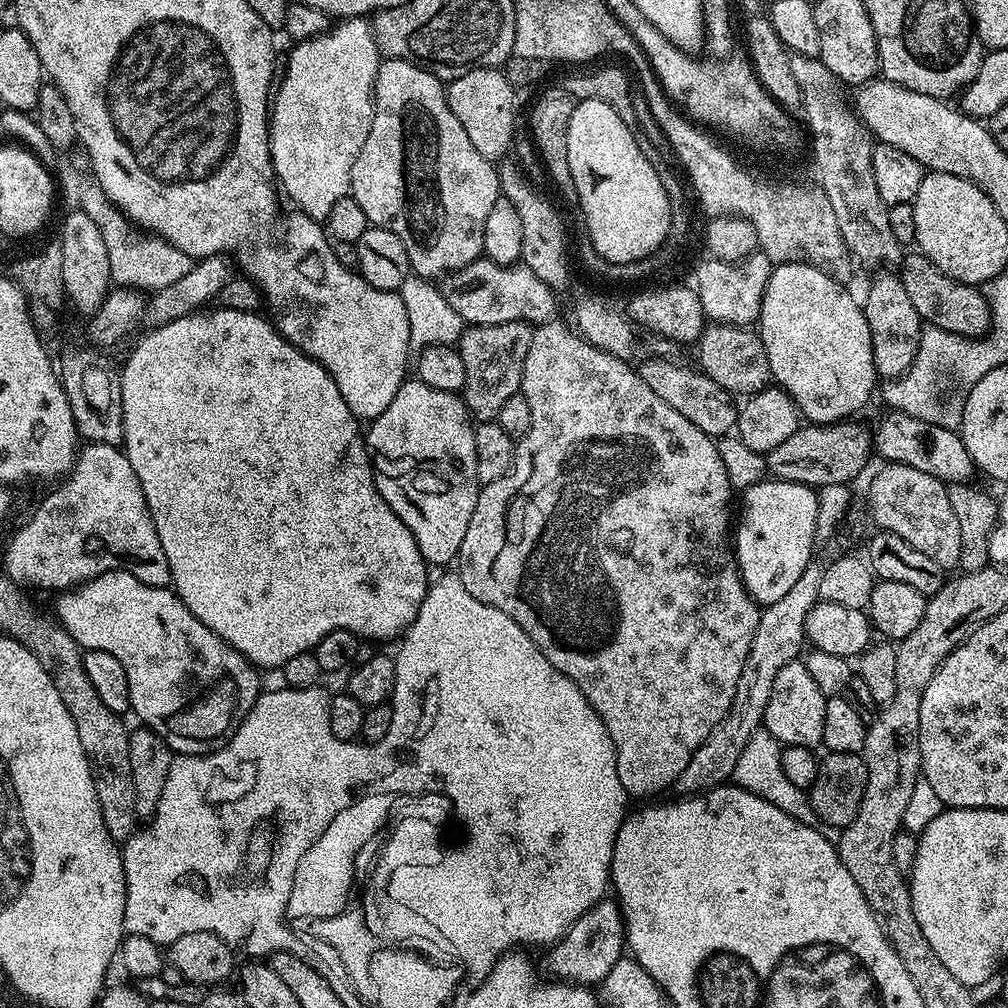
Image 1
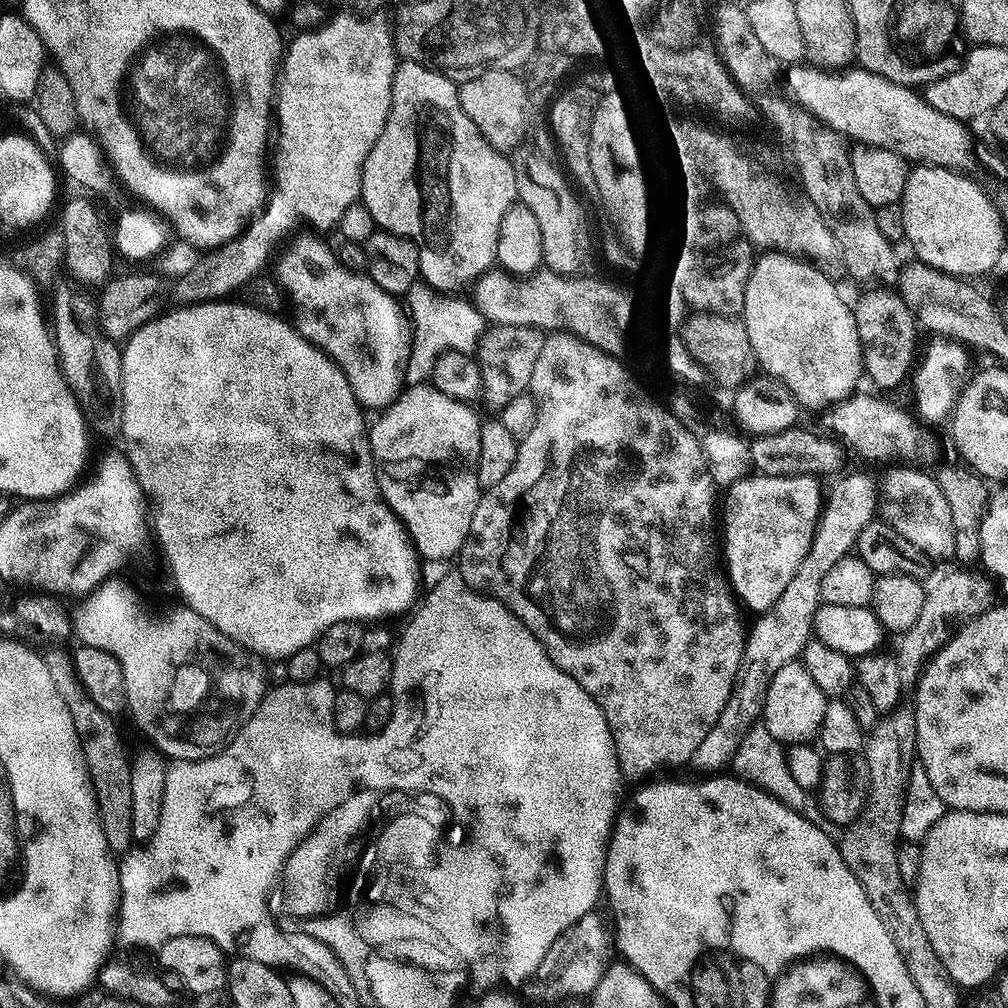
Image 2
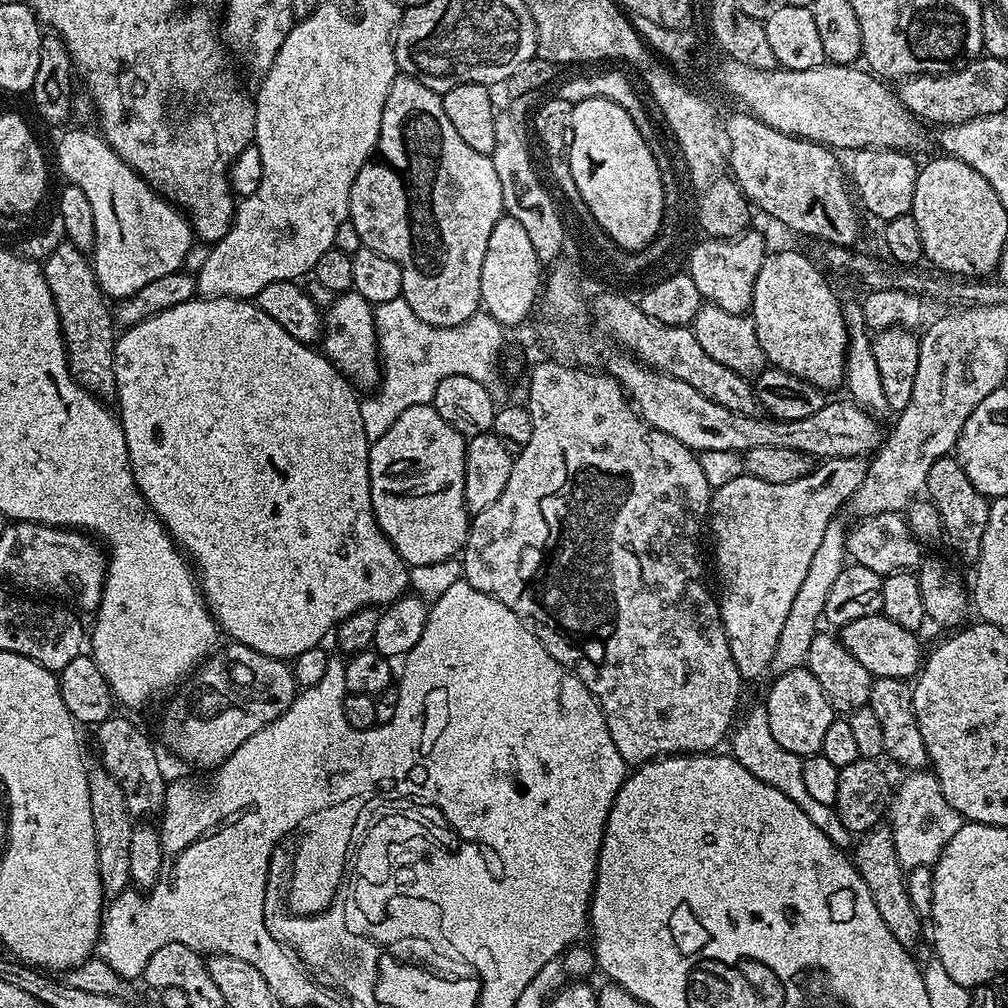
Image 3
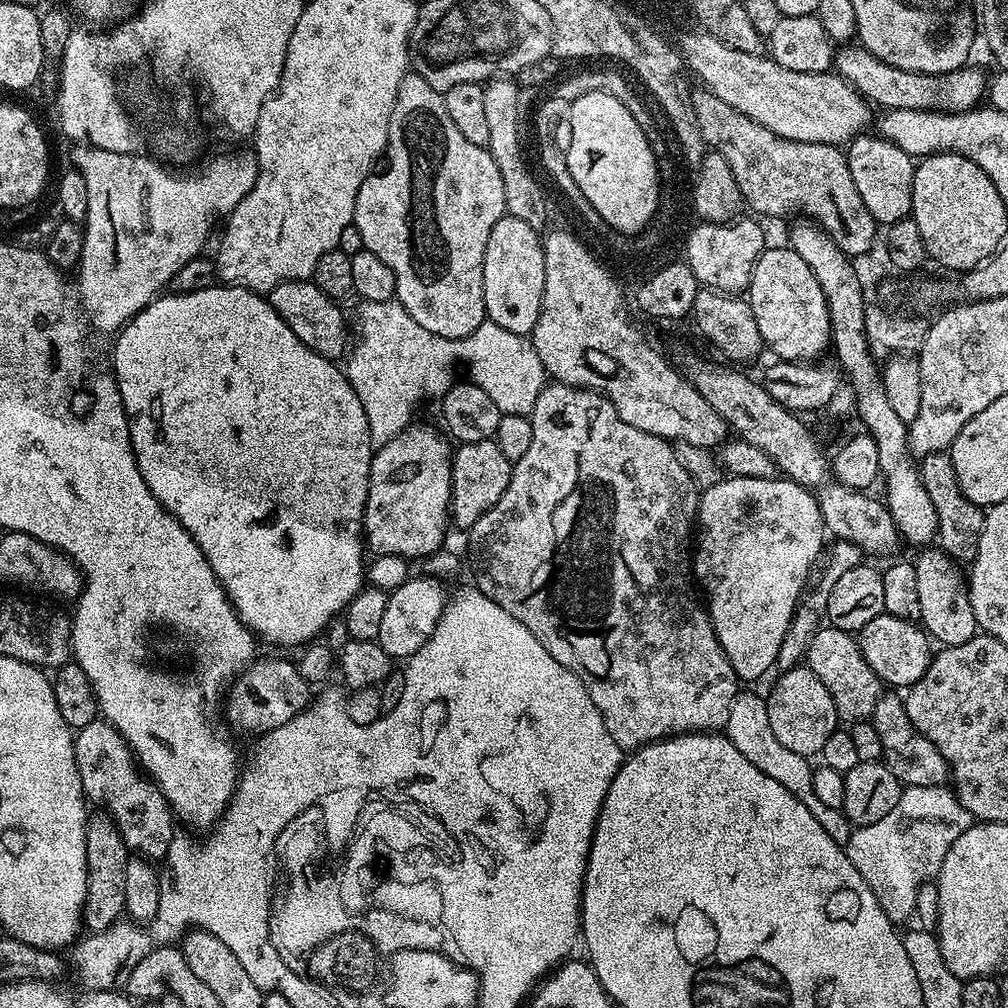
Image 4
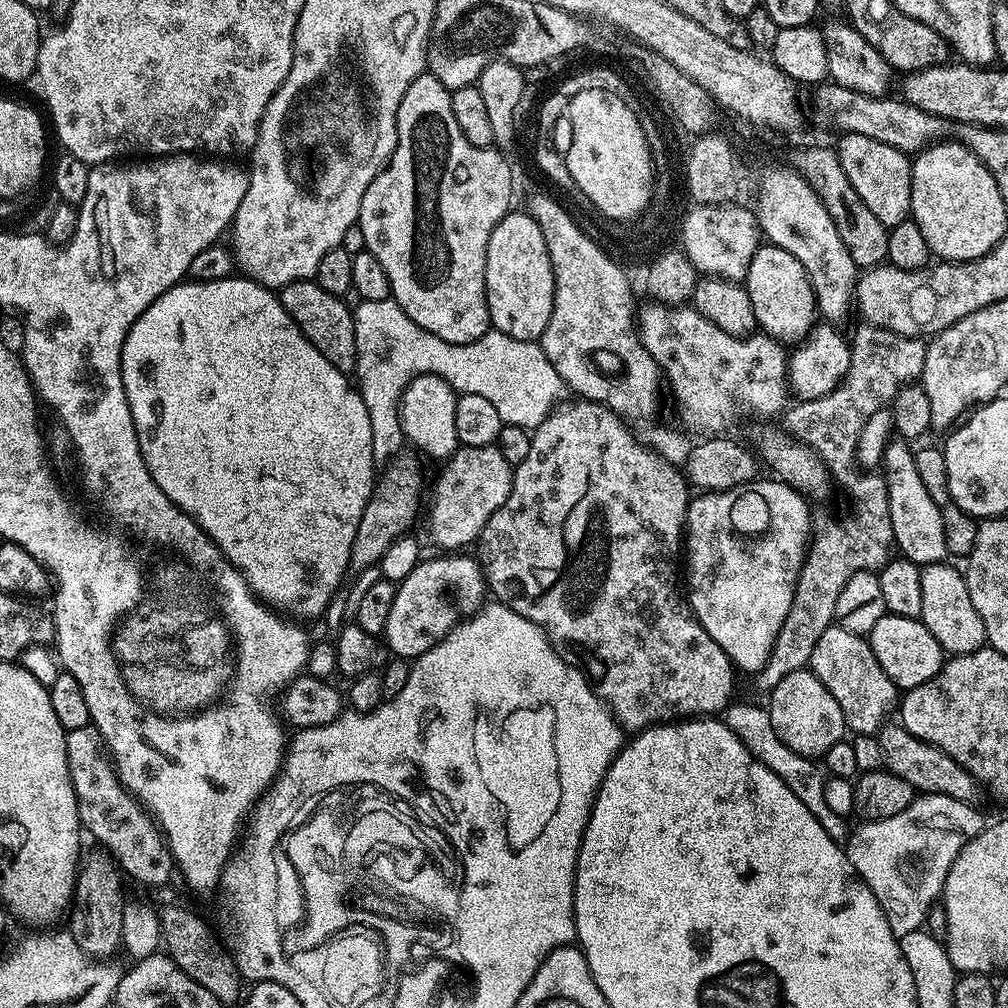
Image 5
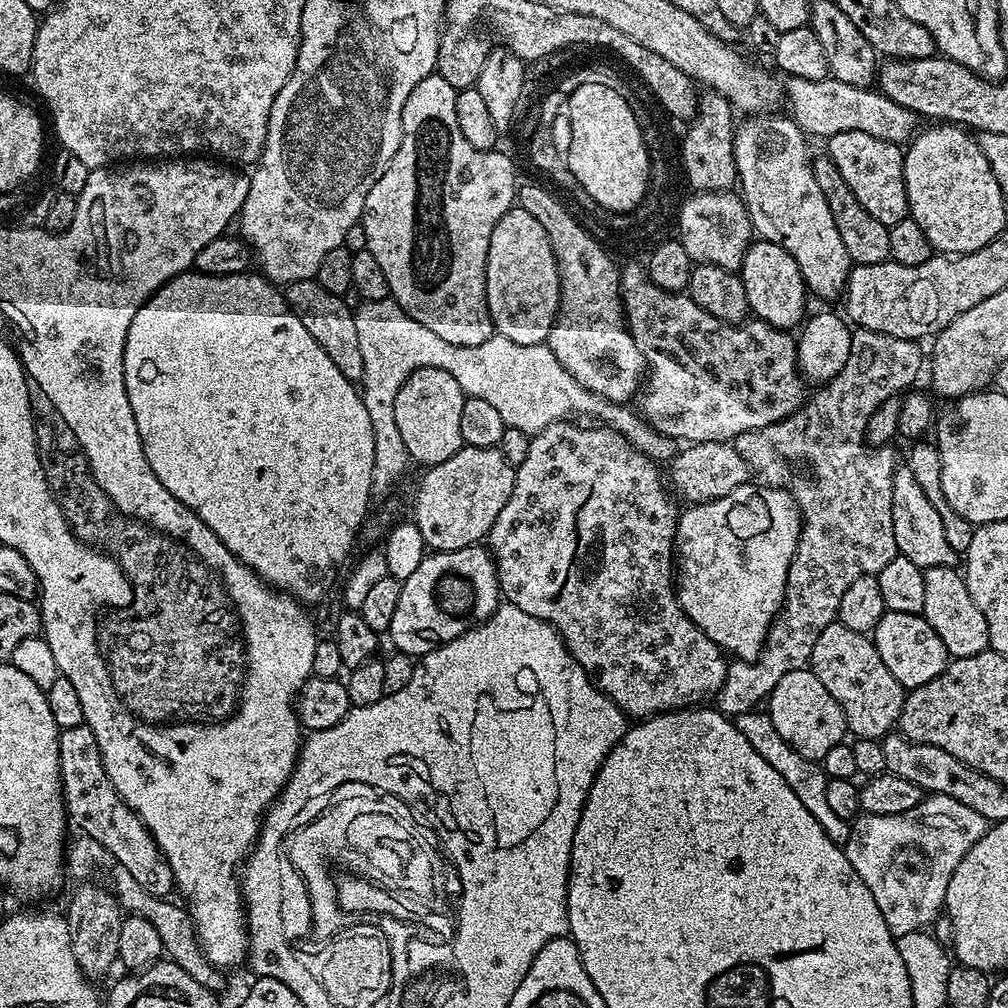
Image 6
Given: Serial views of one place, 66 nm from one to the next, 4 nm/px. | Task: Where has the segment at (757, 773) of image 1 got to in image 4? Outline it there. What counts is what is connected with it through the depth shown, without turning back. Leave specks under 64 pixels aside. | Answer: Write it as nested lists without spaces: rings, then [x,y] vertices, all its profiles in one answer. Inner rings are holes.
[[[737,691],[734,702],[730,702],[730,718],[724,723],[723,735],[728,737],[730,742],[734,742],[734,747],[753,764],[762,770],[762,774],[767,774],[769,778],[774,778],[774,782],[779,782],[781,786],[786,786],[818,822],[822,822],[822,830],[834,838],[834,842],[840,845],[847,845],[853,825],[848,823],[843,811],[839,808],[825,806],[818,799],[818,794],[814,794],[814,764],[809,757],[802,754],[794,754],[794,750],[789,750],[778,742],[778,737],[774,735],[774,730],[770,730],[770,714],[768,713],[768,701],[763,695],[756,692]]]

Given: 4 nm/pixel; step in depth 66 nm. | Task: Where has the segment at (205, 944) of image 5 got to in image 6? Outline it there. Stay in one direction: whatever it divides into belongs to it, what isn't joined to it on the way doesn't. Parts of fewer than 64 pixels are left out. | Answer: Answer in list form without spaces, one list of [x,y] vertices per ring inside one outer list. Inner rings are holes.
[[[115,863],[112,868],[107,883],[121,909],[125,913],[144,916],[148,919],[150,924],[154,926],[154,930],[158,930],[158,938],[162,938],[164,956],[178,966],[182,966],[182,970],[186,970],[186,974],[190,974],[190,978],[194,978],[194,982],[202,982],[202,986],[206,986],[211,992],[223,993],[225,973],[221,969],[215,968],[205,958],[204,950],[200,947],[200,939],[196,936],[196,924],[192,921],[192,915],[188,913],[187,907],[180,902],[171,904],[173,901],[168,898],[152,896],[135,880],[134,874],[130,874],[130,870],[121,864]]]

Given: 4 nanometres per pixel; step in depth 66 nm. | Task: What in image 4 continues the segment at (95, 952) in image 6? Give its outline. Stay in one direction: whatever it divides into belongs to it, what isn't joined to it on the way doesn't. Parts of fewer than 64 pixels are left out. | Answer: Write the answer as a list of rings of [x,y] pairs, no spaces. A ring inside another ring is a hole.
[[[107,814],[93,815],[89,819],[86,830],[88,881],[86,882],[86,902],[82,921],[83,927],[89,933],[104,932],[125,915],[126,862],[129,859],[130,850],[112,817]]]

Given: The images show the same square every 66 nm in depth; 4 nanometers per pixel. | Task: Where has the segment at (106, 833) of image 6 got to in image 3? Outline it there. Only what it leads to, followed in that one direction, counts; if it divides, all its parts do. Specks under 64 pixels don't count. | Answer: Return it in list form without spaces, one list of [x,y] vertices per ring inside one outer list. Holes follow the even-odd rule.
[[[113,714],[104,720],[95,732],[96,748],[100,751],[99,763],[122,786],[133,817],[155,817],[164,807],[166,779],[164,780],[164,772],[160,769],[160,760],[143,730],[134,721]]]

